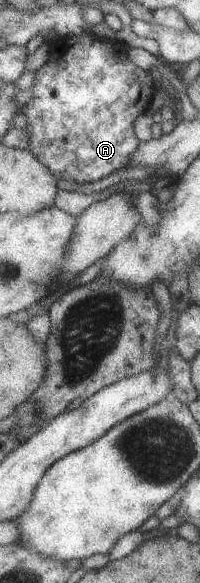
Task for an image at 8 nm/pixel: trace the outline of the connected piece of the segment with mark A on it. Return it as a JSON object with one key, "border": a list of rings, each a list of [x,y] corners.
{"border":[[[90,30],[81,34],[80,36],[73,35],[67,38],[55,39],[52,44],[51,60],[45,64],[38,72],[36,76],[36,84],[31,88],[31,92],[34,94],[32,100],[21,108],[22,112],[28,117],[28,132],[32,137],[30,150],[46,163],[54,172],[55,177],[61,181],[72,181],[83,185],[90,183],[97,183],[98,181],[108,178],[109,175],[115,172],[124,170],[129,167],[135,152],[143,144],[143,140],[139,139],[136,132],[136,123],[139,116],[143,112],[151,110],[153,100],[155,99],[156,90],[159,88],[156,84],[153,74],[150,74],[146,69],[140,68],[130,58],[130,54],[127,54],[125,48],[119,48],[119,44],[115,46],[115,41],[107,38],[99,38],[94,35]]]}

